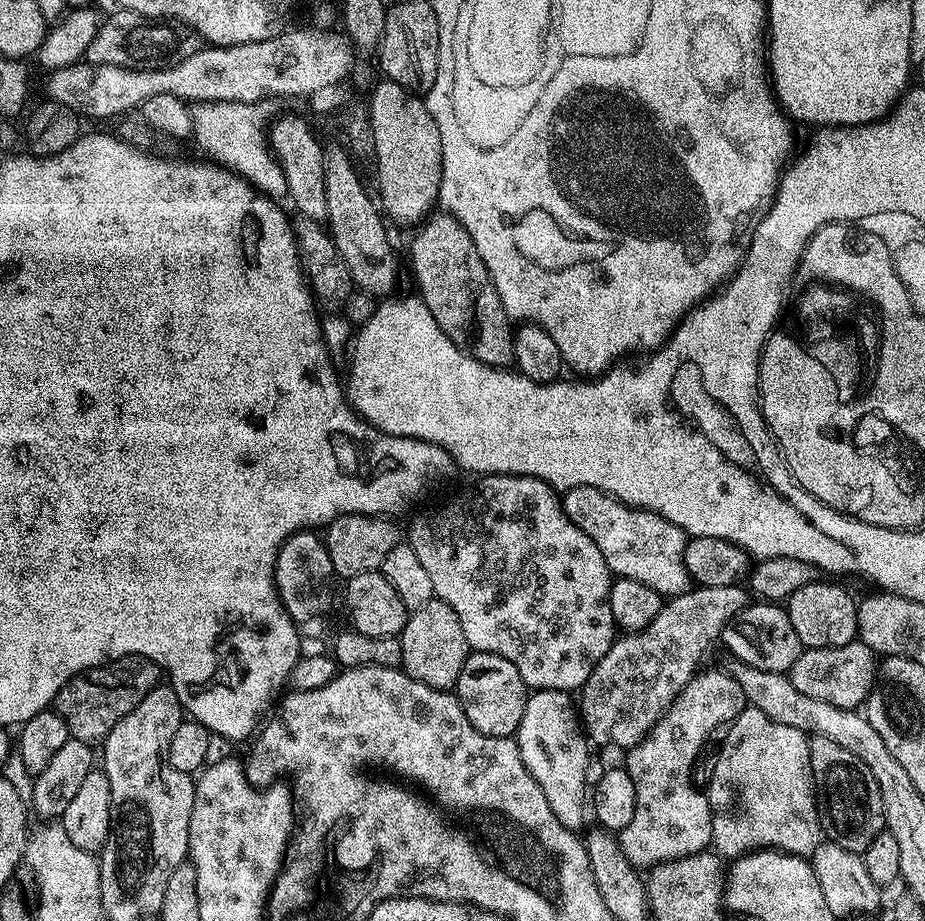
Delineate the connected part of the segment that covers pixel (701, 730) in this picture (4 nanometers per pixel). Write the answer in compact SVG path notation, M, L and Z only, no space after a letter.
M712 668L709 672L705 670L700 670L696 672L693 679L688 685L678 694L676 700L668 708L668 712L659 720L657 724L654 725L651 732L636 745L635 748L627 749L626 756L628 756L628 761L626 761L626 767L630 778L634 782L634 792L636 794L636 809L634 810L634 818L630 820L630 826L620 829L618 833L618 839L621 846L624 847L624 853L626 858L630 858L630 862L637 866L655 866L666 862L667 860L677 860L678 858L686 858L690 854L698 854L699 852L705 851L711 845L712 842L712 815L710 814L710 806L708 805L707 795L703 791L700 792L698 789L692 785L692 767L696 764L696 755L704 748L704 743L708 740L708 732L712 732L715 728L723 729L725 726L732 723L732 721L738 718L738 714L743 712L746 707L746 701L744 698L744 691L742 686L738 684L736 679L733 678L731 671L724 670L724 672L719 672L718 669Z

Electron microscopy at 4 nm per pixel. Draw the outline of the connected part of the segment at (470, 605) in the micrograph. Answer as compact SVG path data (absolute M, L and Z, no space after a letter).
M481 475L477 480L480 481L477 482L473 492L450 501L445 508L440 508L429 516L413 515L408 532L406 528L407 543L411 544L414 554L418 554L422 567L429 574L430 582L434 582L435 599L446 602L446 606L450 606L450 610L458 614L458 622L462 622L462 630L466 634L466 642L471 651L498 654L506 658L506 662L514 662L514 666L518 666L518 674L522 674L522 682L528 685L529 689L580 690L590 678L591 671L618 637L614 614L610 610L608 601L614 577L612 571L606 566L606 558L602 558L602 550L598 550L598 546L594 546L594 542L590 542L590 538L586 538L586 534L582 534L582 530L578 530L574 522L570 522L570 518L564 513L561 497L553 485L533 476Z

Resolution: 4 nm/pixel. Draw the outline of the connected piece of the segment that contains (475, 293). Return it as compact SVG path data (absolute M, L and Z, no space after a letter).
M433 211L415 229L416 237L412 240L412 272L416 275L417 286L420 287L418 295L430 310L430 314L434 314L434 322L442 326L445 334L459 348L467 350L469 355L475 356L486 365L507 367L515 359L514 328L502 306L502 298L498 298L498 290L486 270L486 262L482 262L482 254L478 254L478 246L474 246L474 238L470 238L462 222L458 222L451 212L439 211Z

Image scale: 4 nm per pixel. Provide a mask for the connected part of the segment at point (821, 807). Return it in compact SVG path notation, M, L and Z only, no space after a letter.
M813 735L808 745L812 781L816 787L816 809L820 811L820 827L823 835L831 843L851 852L863 854L866 846L870 846L870 842L874 842L874 838L878 838L878 834L885 831L882 794L878 790L878 782L874 782L874 774L870 774L868 767L858 758L854 758L854 754L846 750L846 746L838 746L838 742L833 742L830 738Z

